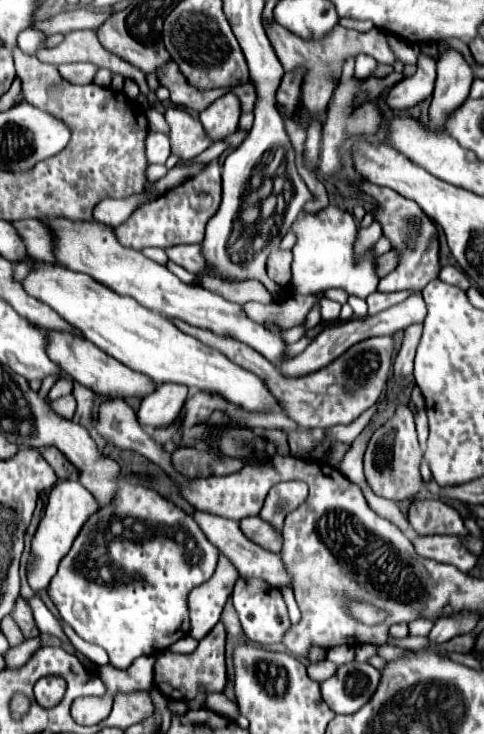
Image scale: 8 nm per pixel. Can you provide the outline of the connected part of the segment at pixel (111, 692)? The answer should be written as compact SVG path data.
M143 656L133 662L131 668L127 670L117 670L113 666L105 666L99 670L99 676L107 688L107 696L117 696L117 694L131 694L131 692L141 692L153 688L153 656Z

